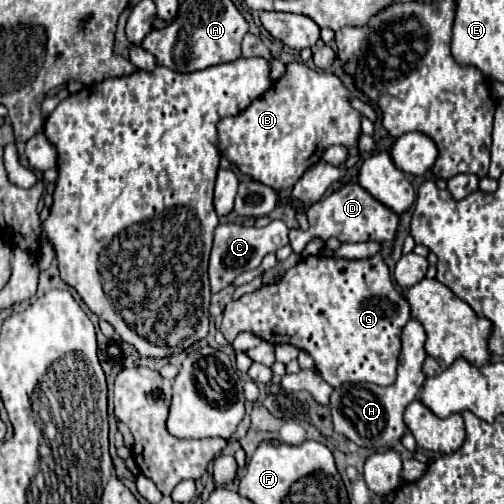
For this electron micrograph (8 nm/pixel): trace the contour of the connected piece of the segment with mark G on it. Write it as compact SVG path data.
M381 253L369 259L337 259L325 255L313 255L301 259L291 267L281 281L265 285L255 293L243 295L239 301L233 301L225 307L221 333L231 343L241 331L251 331L271 343L291 343L297 349L307 351L319 375L331 385L341 387L343 383L375 383L391 385L397 375L397 357L401 351L401 329L411 317L409 303L391 283L389 267L383 261Z

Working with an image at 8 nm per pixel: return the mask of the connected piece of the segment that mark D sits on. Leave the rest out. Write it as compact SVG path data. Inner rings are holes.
M347 183L345 187L323 197L319 203L309 207L307 217L309 217L309 229L307 231L301 231L299 228L292 229L292 235L296 234L296 240L301 240L291 241L291 249L297 255L301 255L305 245L317 237L321 237L323 241L327 241L329 237L337 237L341 243L393 241L395 231L397 231L397 223L399 223L399 215L393 213L383 203L379 203L377 199L373 199L359 183ZM302 233L303 235L301 235Z

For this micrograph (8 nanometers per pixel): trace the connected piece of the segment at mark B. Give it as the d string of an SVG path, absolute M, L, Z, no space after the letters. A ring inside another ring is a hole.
M291 61L283 79L277 79L267 93L239 115L217 123L219 153L235 163L243 175L279 191L289 189L309 167L321 161L327 147L337 143L349 149L357 147L361 113L351 107L351 99L351 91L335 73L311 69L303 61Z

